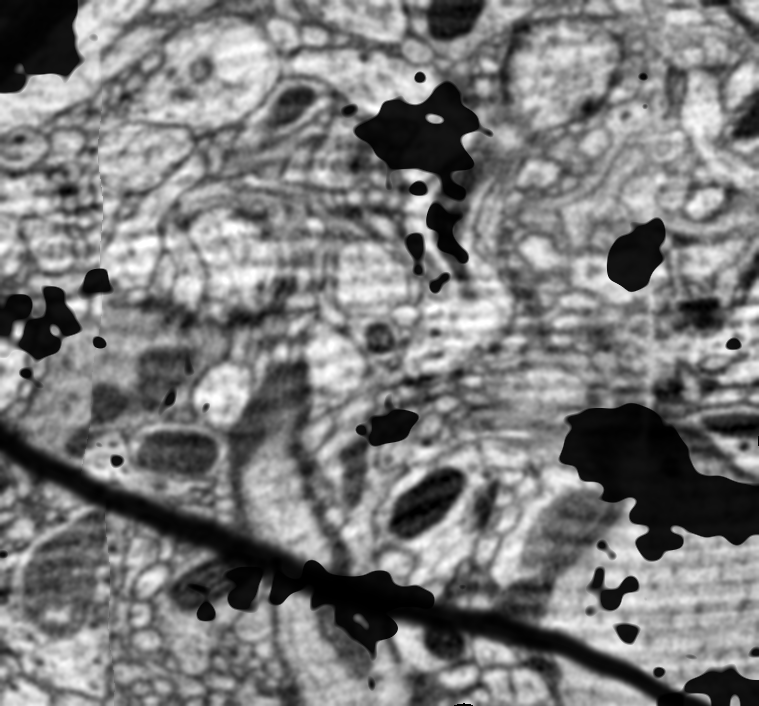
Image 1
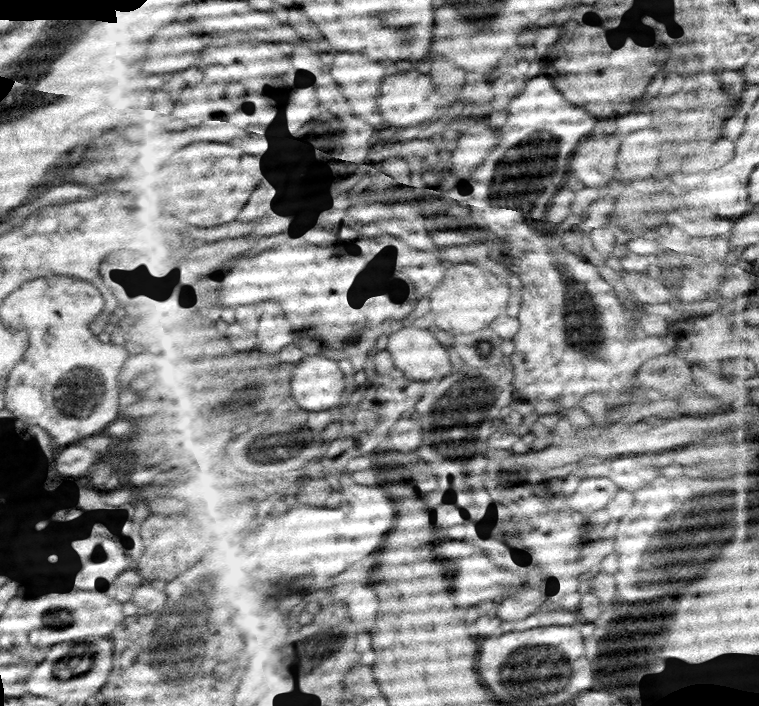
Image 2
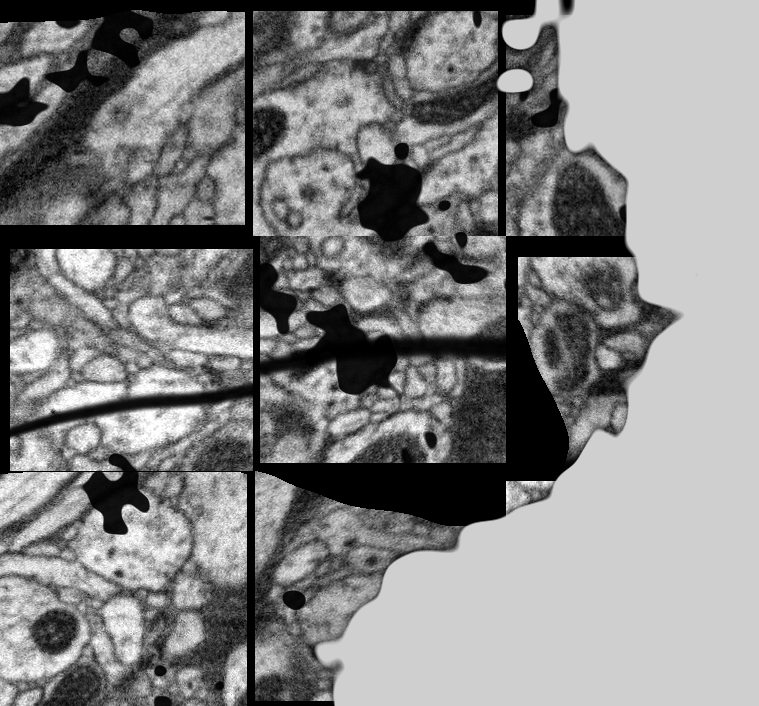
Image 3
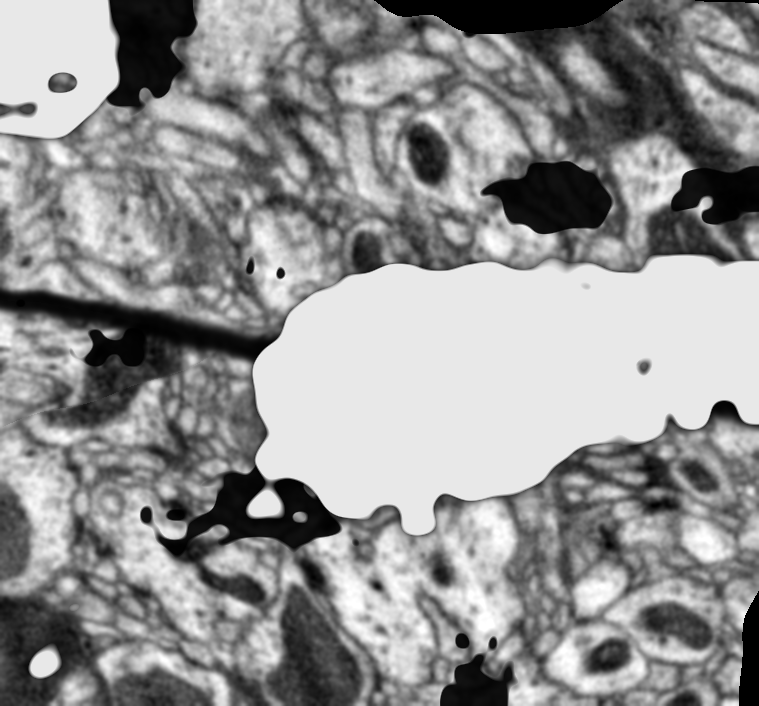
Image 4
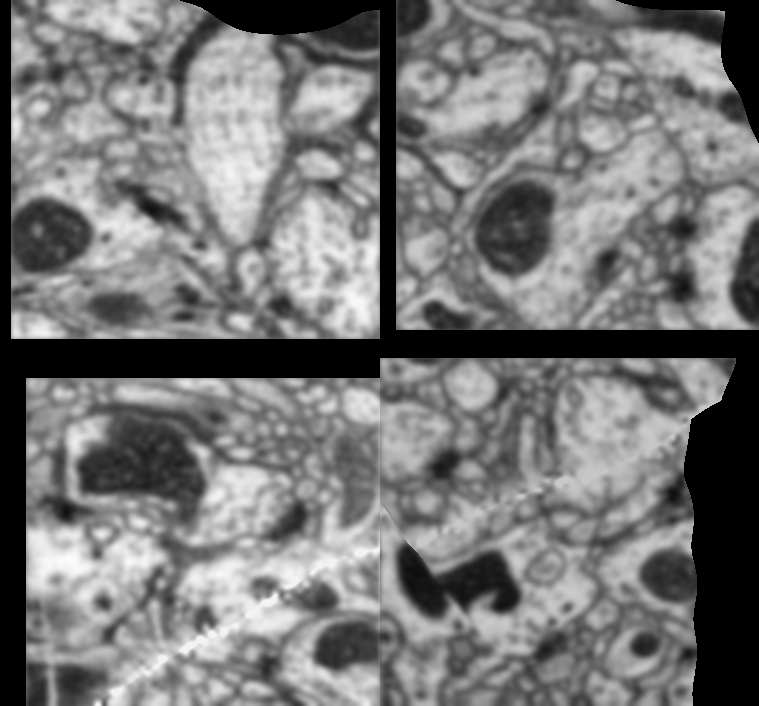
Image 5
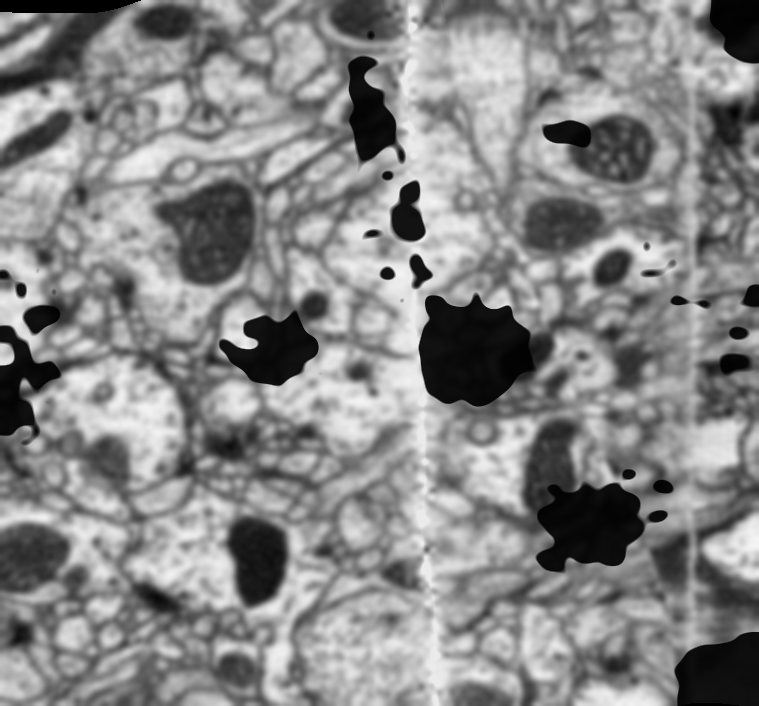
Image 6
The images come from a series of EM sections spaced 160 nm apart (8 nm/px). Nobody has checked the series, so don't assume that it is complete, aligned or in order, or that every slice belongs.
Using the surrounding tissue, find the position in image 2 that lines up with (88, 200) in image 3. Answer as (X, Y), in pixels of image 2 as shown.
(100, 130)

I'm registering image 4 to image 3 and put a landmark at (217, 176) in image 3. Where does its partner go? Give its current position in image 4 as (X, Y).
(526, 154)

